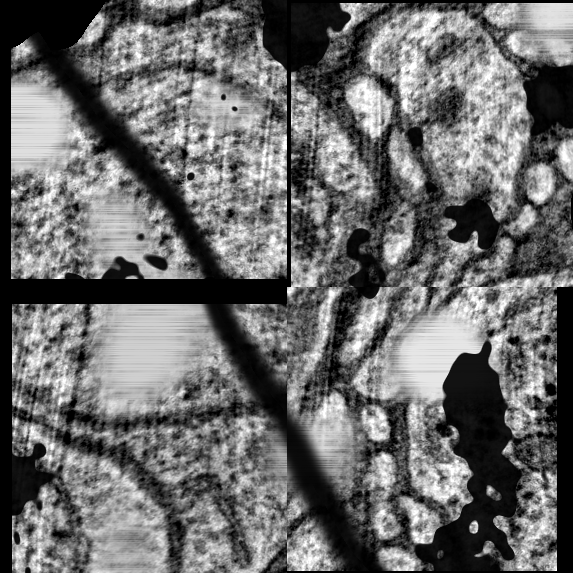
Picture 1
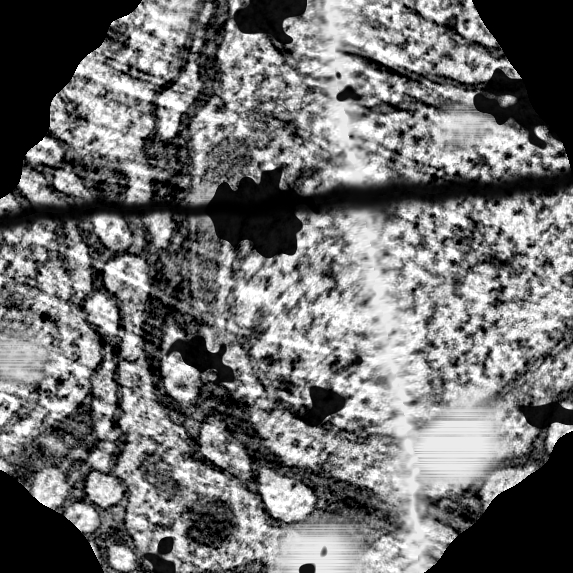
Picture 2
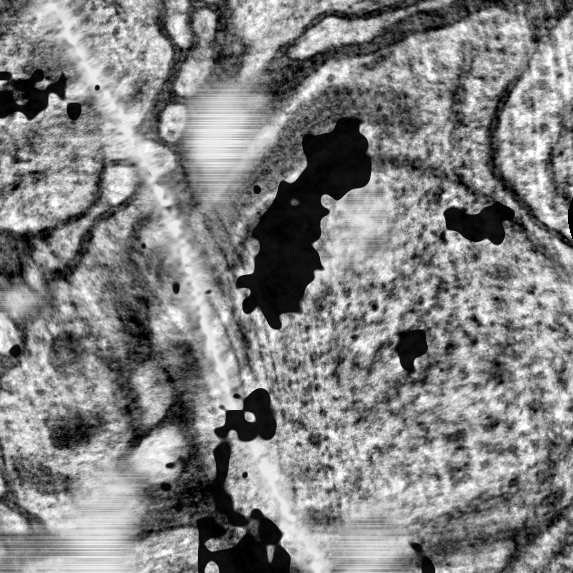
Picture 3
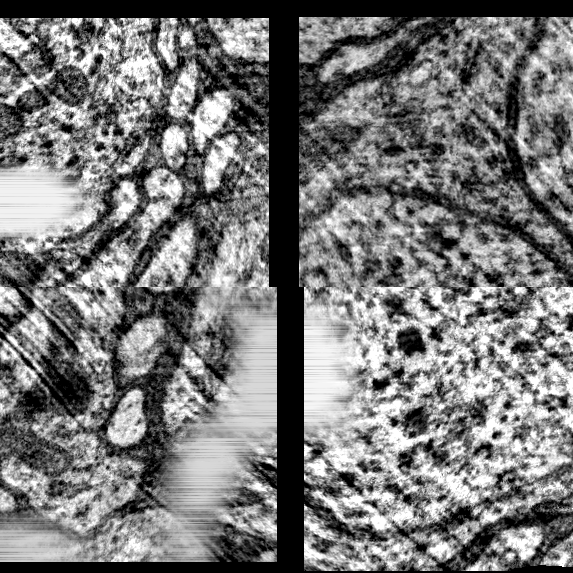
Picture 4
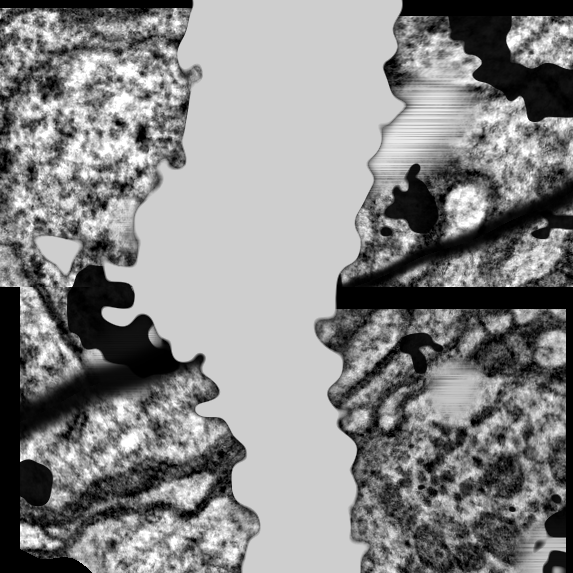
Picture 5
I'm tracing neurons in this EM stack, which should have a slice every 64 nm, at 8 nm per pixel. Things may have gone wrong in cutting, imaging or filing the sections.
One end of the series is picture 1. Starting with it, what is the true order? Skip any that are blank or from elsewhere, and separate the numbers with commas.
1, 3, 2, 4, 5

